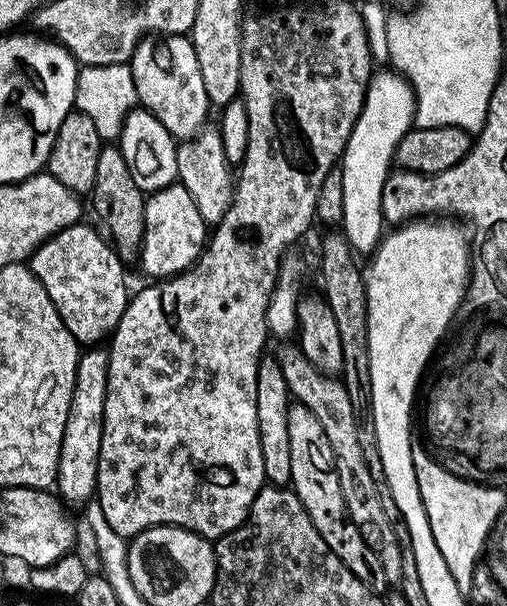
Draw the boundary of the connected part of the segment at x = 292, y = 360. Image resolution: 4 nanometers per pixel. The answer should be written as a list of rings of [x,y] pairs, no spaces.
[[[298,348],[284,350],[282,352],[279,351],[278,357],[282,364],[282,372],[288,381],[291,397],[295,399],[295,401],[297,398],[298,401],[305,402],[305,404],[308,405],[309,412],[320,421],[320,423],[318,423],[319,429],[322,431],[324,437],[327,438],[328,443],[334,447],[334,453],[338,459],[338,466],[342,471],[343,481],[347,483],[353,491],[357,490],[357,488],[364,488],[364,486],[360,486],[362,482],[370,482],[370,486],[376,486],[377,482],[368,470],[368,466],[364,462],[364,453],[362,453],[359,448],[360,438],[356,424],[356,413],[350,404],[350,396],[346,392],[343,381],[333,380],[331,377],[319,374],[318,371],[308,363],[306,356]]]

